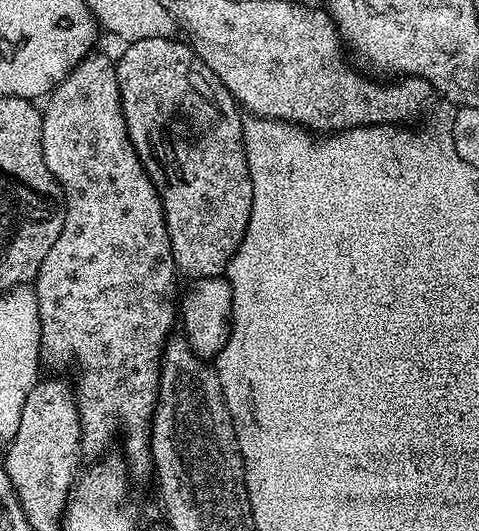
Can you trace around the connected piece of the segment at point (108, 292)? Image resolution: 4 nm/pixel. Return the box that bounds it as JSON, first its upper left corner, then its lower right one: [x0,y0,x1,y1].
[34,51,178,476]

